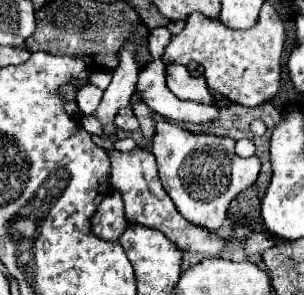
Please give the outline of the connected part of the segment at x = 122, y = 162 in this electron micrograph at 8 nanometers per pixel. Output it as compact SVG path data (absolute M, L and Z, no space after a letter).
M134 147L130 151L118 151L118 149L108 149L106 151L112 163L112 187L122 195L124 199L124 213L128 223L134 225L146 225L152 229L162 231L180 251L190 251L190 253L206 253L206 255L216 255L220 253L226 245L228 239L216 235L214 231L194 225L190 221L186 221L178 209L174 207L172 199L168 197L168 193L164 191L160 177L156 173L156 161L154 161L154 153L142 147Z

